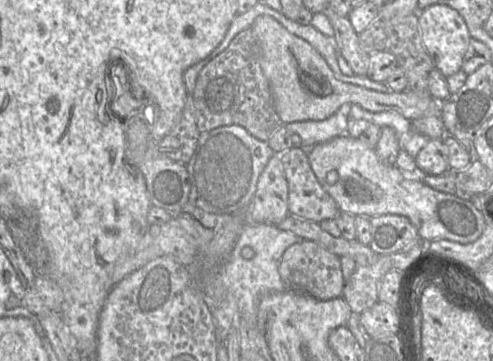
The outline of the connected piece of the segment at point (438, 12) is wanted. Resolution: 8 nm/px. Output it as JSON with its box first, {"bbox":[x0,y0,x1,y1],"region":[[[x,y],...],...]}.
{"bbox":[418,4,471,78],"region":[[[434,4],[418,13],[418,24],[423,44],[432,56],[437,69],[446,78],[459,72],[471,39],[467,24],[459,12],[447,5]]]}

